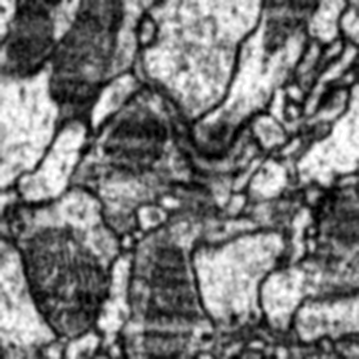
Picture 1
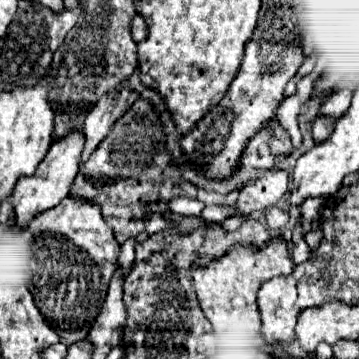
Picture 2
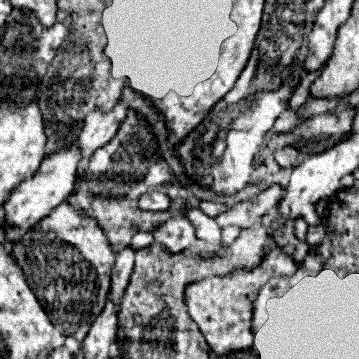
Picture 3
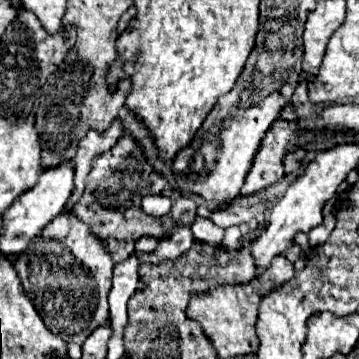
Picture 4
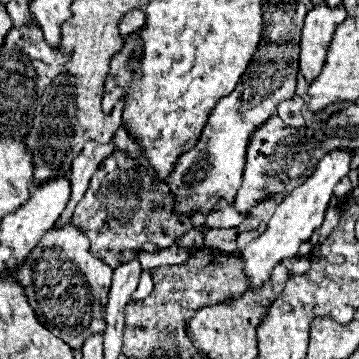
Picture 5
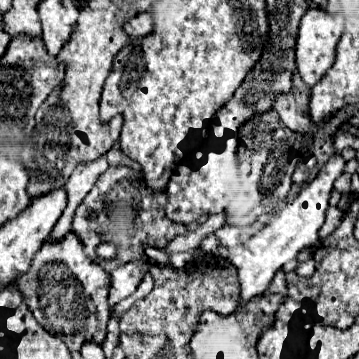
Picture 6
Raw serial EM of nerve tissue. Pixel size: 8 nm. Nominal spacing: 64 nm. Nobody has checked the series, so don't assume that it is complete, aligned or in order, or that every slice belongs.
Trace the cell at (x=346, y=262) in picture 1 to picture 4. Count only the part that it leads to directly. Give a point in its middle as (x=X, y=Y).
(x=344, y=272)

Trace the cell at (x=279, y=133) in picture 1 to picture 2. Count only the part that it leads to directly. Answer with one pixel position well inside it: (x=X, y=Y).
(x=282, y=145)

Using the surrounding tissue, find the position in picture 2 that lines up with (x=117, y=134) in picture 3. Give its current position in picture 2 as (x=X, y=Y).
(x=116, y=136)

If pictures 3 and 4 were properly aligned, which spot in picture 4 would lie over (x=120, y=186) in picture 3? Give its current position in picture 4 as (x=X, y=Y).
(x=119, y=187)

